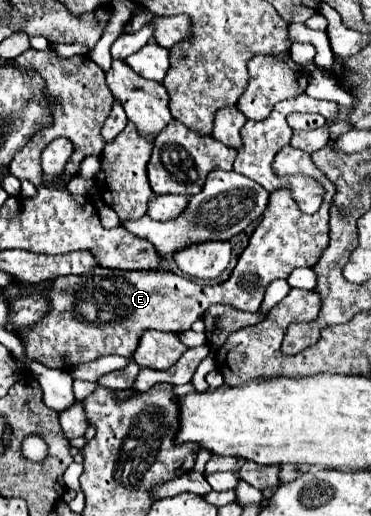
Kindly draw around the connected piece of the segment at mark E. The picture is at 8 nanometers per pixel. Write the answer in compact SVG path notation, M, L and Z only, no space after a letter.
M286 145L278 151L274 169L280 175L318 175L318 181L326 187L326 195L318 213L304 215L292 201L290 191L274 191L258 227L248 241L248 247L238 257L232 275L220 285L198 285L170 271L116 271L106 267L96 267L88 275L58 277L56 281L48 283L52 305L50 313L38 325L30 327L30 333L26 331L26 335L20 335L28 357L54 369L68 369L68 365L96 361L106 355L132 357L140 335L146 329L172 333L188 331L192 323L202 319L206 309L214 303L232 305L250 313L258 311L270 281L286 279L296 267L314 267L318 263L322 251L328 247L328 209L336 193L336 187L322 171L318 171L318 167L312 163L312 157L306 151L294 149L292 145Z

